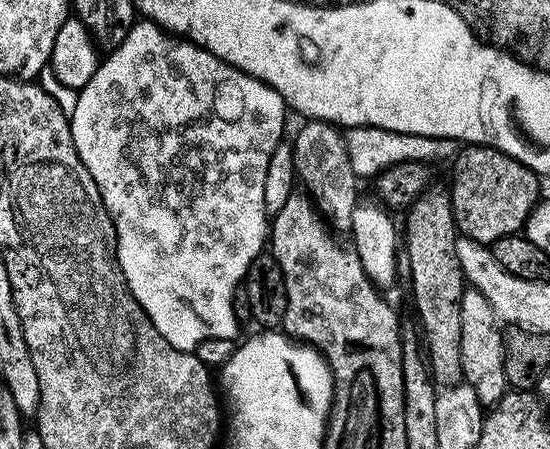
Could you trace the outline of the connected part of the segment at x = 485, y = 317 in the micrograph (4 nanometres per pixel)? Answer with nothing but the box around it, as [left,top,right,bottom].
[460,287,508,406]

